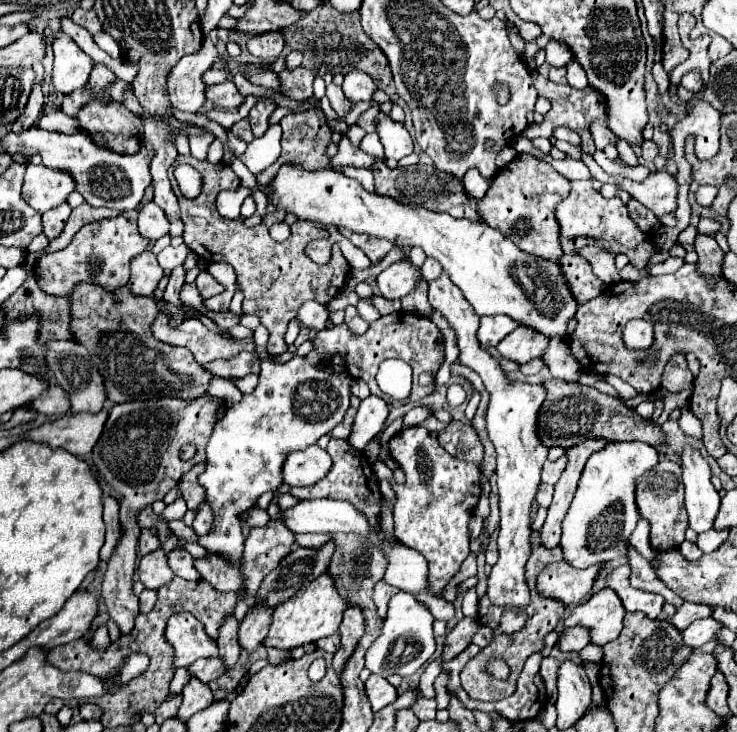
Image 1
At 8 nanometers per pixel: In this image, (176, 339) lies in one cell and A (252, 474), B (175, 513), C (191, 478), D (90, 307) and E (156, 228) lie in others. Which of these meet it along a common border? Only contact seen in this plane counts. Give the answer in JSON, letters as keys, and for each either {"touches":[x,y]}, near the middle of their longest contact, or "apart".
{"A":{"touches":[254,346]},"B":"apart","C":"apart","D":{"touches":[173,345]},"E":"apart"}

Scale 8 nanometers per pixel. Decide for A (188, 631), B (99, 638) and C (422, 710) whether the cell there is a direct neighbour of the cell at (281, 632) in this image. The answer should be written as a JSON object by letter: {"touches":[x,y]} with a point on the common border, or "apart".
{"A":"apart","B":"apart","C":"apart"}

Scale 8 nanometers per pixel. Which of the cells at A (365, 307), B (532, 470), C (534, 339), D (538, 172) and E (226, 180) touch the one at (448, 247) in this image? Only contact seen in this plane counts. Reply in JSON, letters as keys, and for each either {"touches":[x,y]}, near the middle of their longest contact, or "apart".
{"A":"apart","B":{"touches":[461,293]},"C":{"touches":[534,330]},"D":{"touches":[515,243]},"E":{"touches":[306,219]}}

